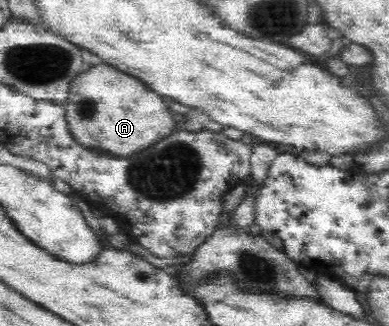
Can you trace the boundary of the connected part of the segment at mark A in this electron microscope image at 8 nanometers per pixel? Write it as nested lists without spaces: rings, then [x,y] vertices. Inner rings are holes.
[[[95,66],[71,82],[63,109],[67,129],[77,145],[93,153],[130,159],[176,132],[173,112],[169,112],[165,104],[167,102],[141,80],[113,66]]]

